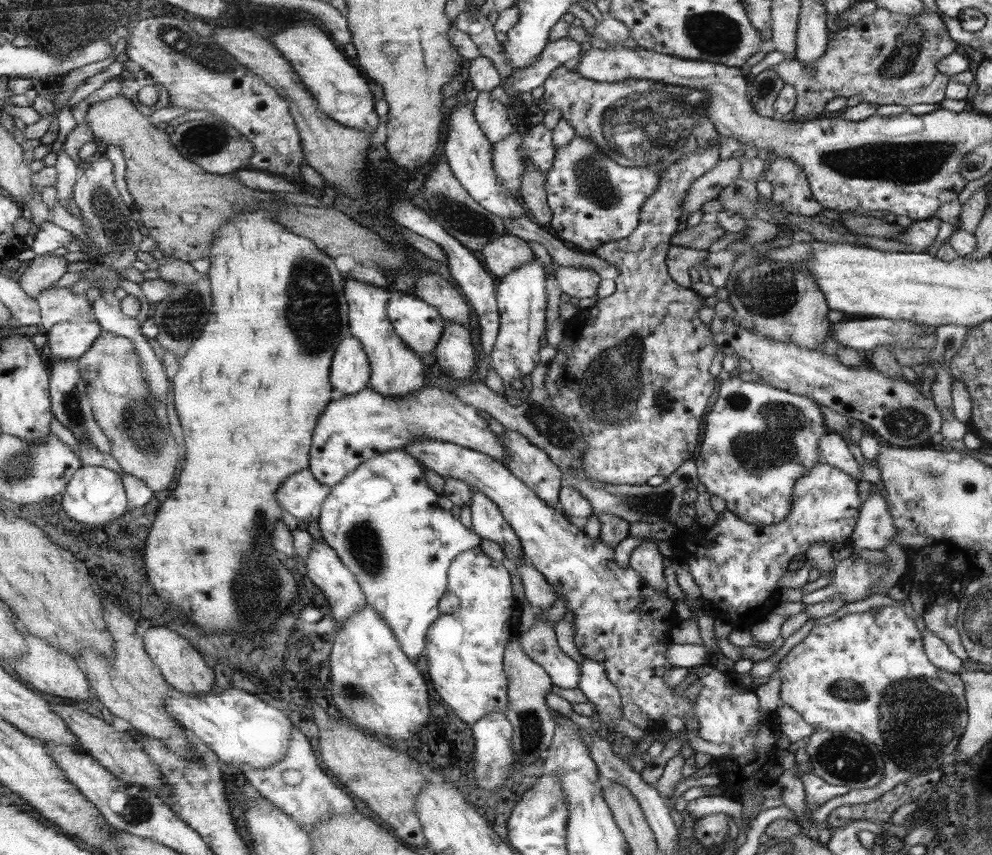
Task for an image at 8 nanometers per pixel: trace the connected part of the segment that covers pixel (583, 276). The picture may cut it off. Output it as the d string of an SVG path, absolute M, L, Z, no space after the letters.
M562 265L556 266L555 278L564 294L579 299L594 296L601 280L600 276L589 268Z

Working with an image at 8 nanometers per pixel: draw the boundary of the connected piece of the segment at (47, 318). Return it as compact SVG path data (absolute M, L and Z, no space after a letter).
M53 285L35 301L40 305L42 329L46 331L59 322L92 315L92 302L87 301L85 294L74 294L68 287Z

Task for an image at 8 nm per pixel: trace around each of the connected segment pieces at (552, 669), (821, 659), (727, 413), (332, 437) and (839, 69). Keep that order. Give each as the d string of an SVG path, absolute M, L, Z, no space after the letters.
M548 609L536 610L534 626L526 634L520 634L518 640L527 655L546 669L554 685L565 689L579 688L579 664L558 647L555 629L547 621L540 620L539 612L546 614Z
M881 606L876 614L870 611L848 613L836 620L836 622L817 625L812 629L810 634L800 642L800 644L796 644L790 652L779 661L778 670L781 680L781 704L786 704L786 706L794 710L794 712L798 712L798 714L800 714L808 724L811 724L816 731L839 730L844 732L846 730L852 730L858 732L858 734L863 734L863 736L866 737L866 740L870 740L870 742L873 742L877 746L877 749L883 756L884 774L882 775L882 780L880 780L876 786L851 789L844 794L844 796L838 796L838 798L833 798L832 800L825 802L821 807L815 808L811 813L808 813L807 810L806 813L809 820L822 823L827 820L829 814L833 810L836 810L841 806L850 806L879 800L883 794L891 792L897 784L906 782L909 778L916 778L917 776L928 774L933 770L938 770L940 766L946 764L946 762L953 762L953 758L950 754L952 754L954 750L957 750L957 746L959 745L961 736L964 734L969 717L967 712L967 702L964 696L965 686L963 680L956 673L941 669L928 658L926 648L923 646L923 639L920 637L920 632L918 631L918 626L916 626L916 622L906 614L903 608L896 606Z
M732 376L722 380L719 398L712 412L707 413L703 444L695 459L699 482L706 486L708 494L723 498L726 508L748 524L768 526L784 521L793 508L794 485L820 461L818 441L826 434L820 405L806 395L792 394L757 381Z
M367 386L360 392L344 394L342 398L331 401L323 410L314 427L308 468L316 479L332 487L370 458L403 449L422 437L456 443L487 454L503 465L507 464L507 450L499 435L489 427L488 420L480 416L480 410L456 394L438 387L423 386L407 396L392 398L382 396Z
M878 7L860 23L846 29L838 29L836 36L828 42L827 52L811 66L819 77L813 77L803 62L784 58L780 63L769 66L785 84L794 86L796 105L792 112L796 118L792 124L802 124L823 114L826 104L833 98L862 96L862 102L876 105L916 104L938 106L947 97L950 80L936 70L936 63L961 47L950 38L947 25L939 13L924 10L921 14L908 17Z

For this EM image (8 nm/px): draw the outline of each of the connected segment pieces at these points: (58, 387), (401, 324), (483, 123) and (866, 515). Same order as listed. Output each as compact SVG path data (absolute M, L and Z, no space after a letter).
M50 356L52 368L50 368L50 402L52 402L52 414L54 418L70 429L77 440L89 440L104 454L111 452L110 439L104 434L101 426L93 417L91 402L86 394L85 382L78 372L77 360L56 359Z
M392 290L387 315L399 337L416 355L434 353L445 330L445 319L436 307L416 294Z
M490 92L479 93L474 112L476 122L490 143L502 141L515 132L515 126L508 119L506 104L493 98Z
M879 489L872 491L870 496L860 509L860 516L855 524L855 530L851 534L851 545L856 552L868 548L868 550L881 550L897 537L897 528L892 520L888 503L879 493Z

